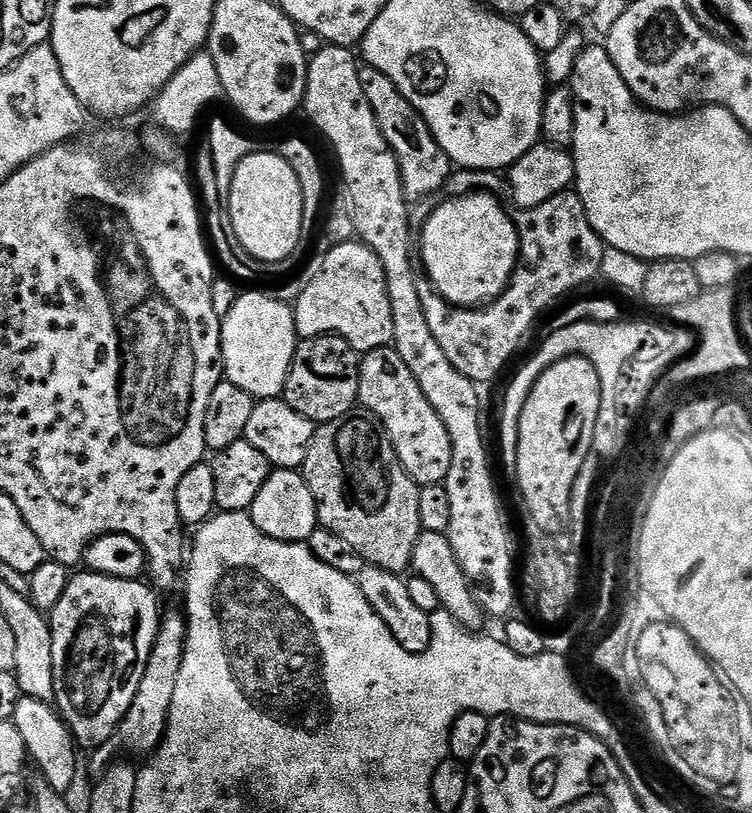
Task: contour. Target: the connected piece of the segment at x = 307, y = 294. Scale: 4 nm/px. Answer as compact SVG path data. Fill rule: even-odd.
M359 239L333 244L320 260L316 273L294 300L297 337L341 336L355 352L387 348L392 344L394 318L390 314L390 294L378 254Z

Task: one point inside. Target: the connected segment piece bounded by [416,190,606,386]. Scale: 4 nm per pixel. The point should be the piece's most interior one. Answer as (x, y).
(559, 251)

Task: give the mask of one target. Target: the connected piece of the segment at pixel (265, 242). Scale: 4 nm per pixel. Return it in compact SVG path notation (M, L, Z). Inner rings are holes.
M249 151L232 175L232 185L228 187L228 223L230 230L238 238L241 248L253 261L281 264L286 258L297 255L296 247L300 244L300 235L306 232L302 222L304 199L302 186L298 186L298 174L290 170L290 162L282 158L279 151L256 152Z

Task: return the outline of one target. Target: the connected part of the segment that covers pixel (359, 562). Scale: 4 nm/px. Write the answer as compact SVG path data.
M317 527L315 534L306 543L319 560L326 562L326 566L334 566L334 570L346 574L346 578L350 578L354 582L354 586L358 586L358 590L362 590L366 602L370 602L370 606L376 611L378 618L382 618L382 622L386 622L390 634L394 634L394 642L398 642L398 646L402 646L402 650L406 650L410 654L422 654L427 650L432 637L431 615L426 610L421 610L410 599L408 585L397 573L387 572L366 562L366 558L362 558L354 550L350 550L350 546L346 542L342 542L342 538L338 538L338 534L330 534L330 530L322 527Z

